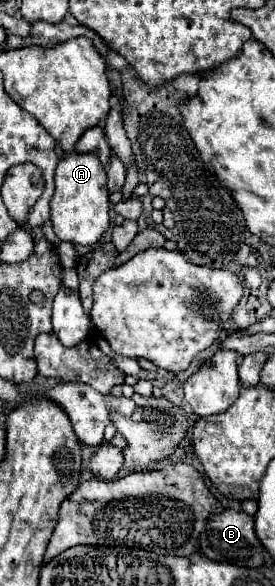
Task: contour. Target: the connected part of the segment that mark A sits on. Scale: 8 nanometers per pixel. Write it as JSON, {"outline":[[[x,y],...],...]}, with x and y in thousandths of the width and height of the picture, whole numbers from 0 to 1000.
{"outline":[[[240,263],[204,287],[204,324],[189,338],[196,396],[233,413],[298,420],[349,416],[400,386],[400,341],[385,321],[385,290],[349,263]]]}

